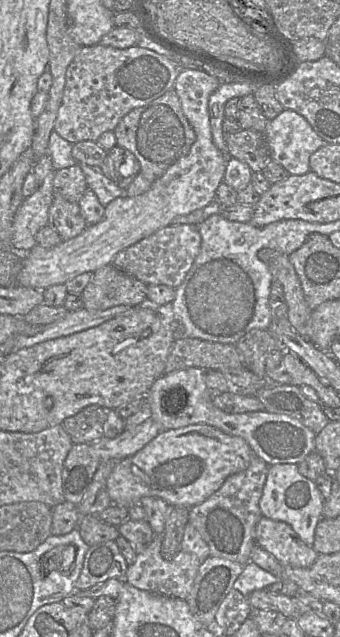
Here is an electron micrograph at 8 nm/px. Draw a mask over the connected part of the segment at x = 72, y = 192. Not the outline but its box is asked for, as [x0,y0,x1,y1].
[53,165,87,203]

